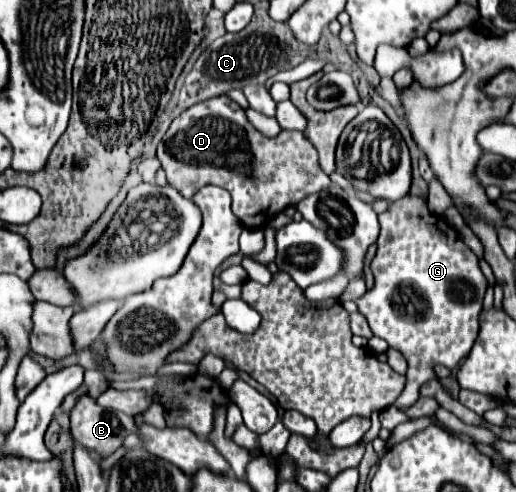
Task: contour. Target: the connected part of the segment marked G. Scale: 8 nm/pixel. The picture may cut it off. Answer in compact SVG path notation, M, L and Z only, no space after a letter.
M403 196L391 202L389 208L379 214L381 234L377 240L377 252L371 260L375 286L357 300L359 312L367 318L375 336L389 342L391 348L403 352L407 358L407 384L403 394L395 400L395 408L403 410L417 402L419 388L427 380L437 378L435 366L455 368L461 358L465 358L479 332L479 314L483 310L483 296L487 290L487 280L479 268L479 258L461 240L459 232L451 228L441 216L429 212L427 196Z

